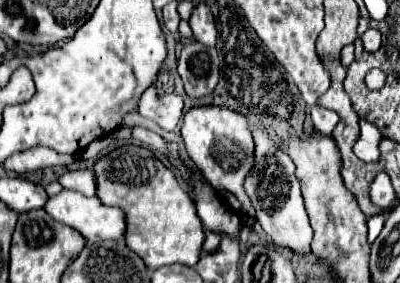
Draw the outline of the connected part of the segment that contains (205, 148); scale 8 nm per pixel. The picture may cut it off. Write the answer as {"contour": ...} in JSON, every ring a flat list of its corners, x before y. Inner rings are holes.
{"contour":[[193,106,183,116,181,136,189,158,201,168,215,192,219,192,219,200,223,200,233,212,253,218,255,210,243,190,243,180,253,166,253,136,245,116,225,106]]}

